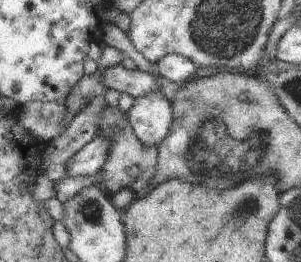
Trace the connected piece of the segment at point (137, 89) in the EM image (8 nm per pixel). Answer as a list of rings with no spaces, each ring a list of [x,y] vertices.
[[[121,63],[113,67],[108,67],[103,72],[103,82],[105,87],[113,88],[117,91],[126,92],[134,99],[147,95],[152,91],[161,91],[159,80],[152,73],[143,70],[130,70]]]

